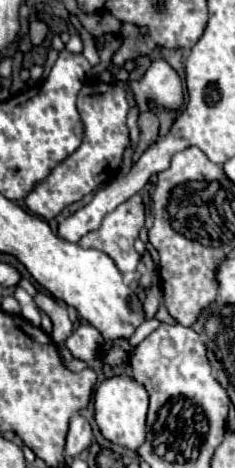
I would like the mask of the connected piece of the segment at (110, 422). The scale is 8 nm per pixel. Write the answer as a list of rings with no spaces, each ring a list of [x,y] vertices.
[[[117,374],[99,382],[95,390],[95,420],[101,434],[113,444],[137,450],[145,438],[145,416],[147,416],[147,390],[127,374]]]

